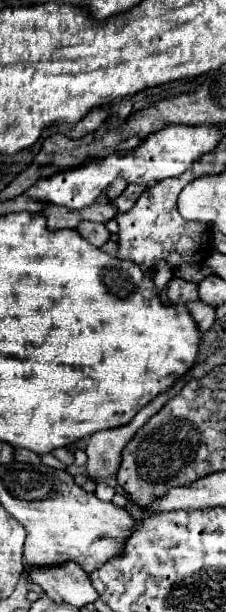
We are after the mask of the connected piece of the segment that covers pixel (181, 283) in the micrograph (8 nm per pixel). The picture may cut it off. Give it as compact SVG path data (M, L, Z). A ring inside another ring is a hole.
M173 277L169 283L167 283L167 297L171 303L189 303L189 301L197 301L199 295L197 295L197 285L195 283L189 283L185 279L179 279L179 277Z

